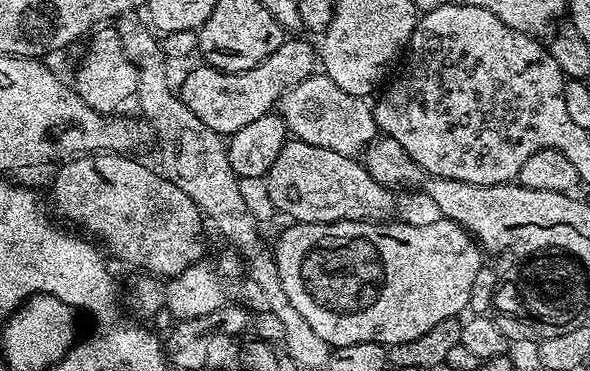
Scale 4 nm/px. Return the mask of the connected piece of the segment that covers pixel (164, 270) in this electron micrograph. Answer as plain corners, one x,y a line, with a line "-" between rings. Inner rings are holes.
109,152
77,155
61,162
52,183
51,206
54,211
56,206
55,214
60,214
61,220
77,223
72,225
93,240
104,239
103,246
120,260
148,270
145,272
172,278
205,258
202,213
173,182
130,158

